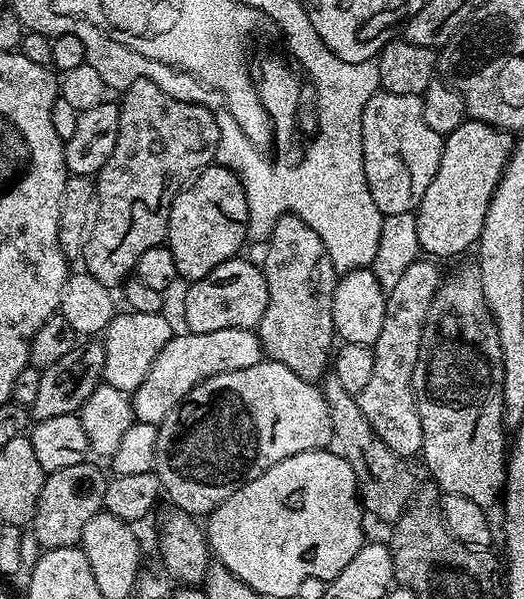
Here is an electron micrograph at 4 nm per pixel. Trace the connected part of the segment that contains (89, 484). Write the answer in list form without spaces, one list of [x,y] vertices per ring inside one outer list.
[[[93,462],[66,466],[64,470],[48,473],[31,525],[34,538],[42,544],[40,547],[48,550],[80,545],[83,526],[87,526],[87,522],[91,522],[91,518],[95,518],[95,514],[105,507],[106,483],[107,476]]]

